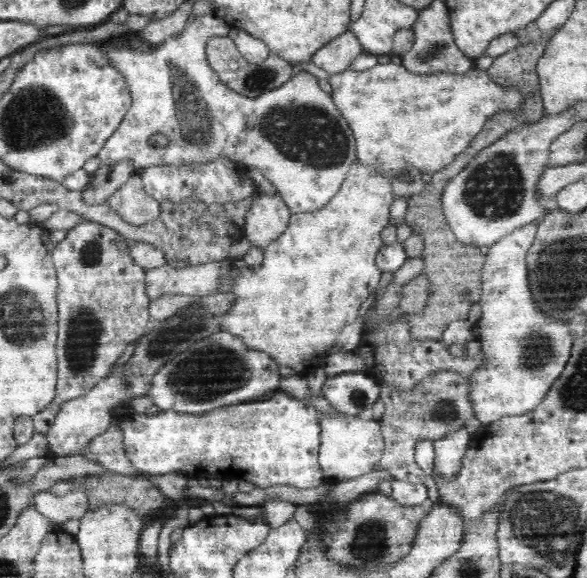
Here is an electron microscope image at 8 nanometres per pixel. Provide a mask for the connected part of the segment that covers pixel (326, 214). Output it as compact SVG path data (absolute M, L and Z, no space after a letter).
M392 62L386 64L377 63L374 67L366 71L352 71L348 68L346 71L342 71L342 73L332 73L329 75L328 81L332 86L333 91L330 95L333 98L336 108L341 111L342 116L346 119L352 131L354 131L357 161L348 172L346 181L340 187L340 191L330 199L330 203L326 207L322 207L318 211L291 214L291 223L286 229L286 232L264 249L264 259L260 265L247 266L243 264L242 268L238 264L234 273L236 283L234 283L234 289L232 289L232 292L234 292L234 305L230 307L230 311L226 311L226 315L222 316L222 323L220 323L220 330L230 332L242 338L242 341L252 349L266 352L280 366L290 367L295 370L295 374L306 376L314 374L314 371L317 371L323 366L325 358L334 347L340 347L342 351L353 351L359 347L359 341L365 329L364 317L360 318L360 307L368 299L370 293L374 289L377 289L380 275L383 273L378 268L375 259L378 251L383 246L380 235L382 230L389 224L390 205L395 201L390 180L394 179L394 177L400 177L400 175L406 175L406 167L408 165L412 165L412 167L415 167L421 173L431 175L438 173L438 171L453 163L456 157L467 149L470 141L484 130L488 120L493 119L497 114L503 113L503 111L519 111L523 107L522 92L514 87L505 89L501 83L494 81L488 75L487 70L480 70L477 67L470 69L470 71L462 75L448 72L420 75L410 73L403 64L396 65Z

